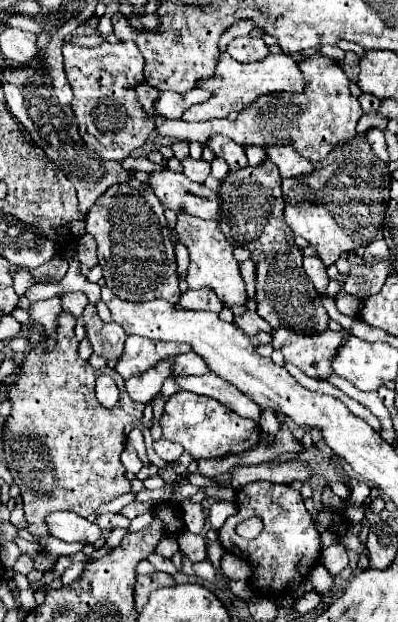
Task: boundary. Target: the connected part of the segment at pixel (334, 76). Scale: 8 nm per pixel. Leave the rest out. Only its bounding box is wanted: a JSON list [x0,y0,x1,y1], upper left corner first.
[148,55,362,163]

